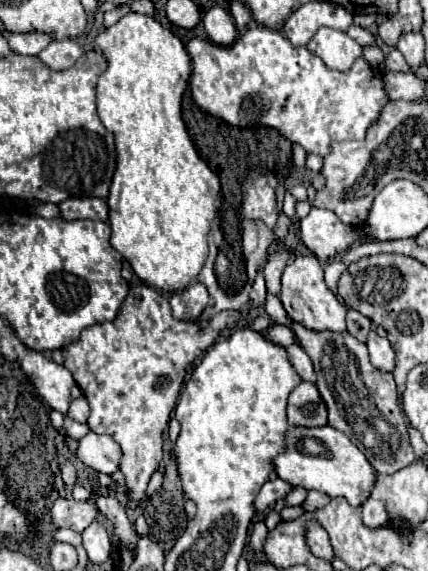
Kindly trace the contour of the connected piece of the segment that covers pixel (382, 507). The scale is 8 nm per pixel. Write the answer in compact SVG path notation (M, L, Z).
M372 497L366 499L366 503L362 505L362 519L366 527L380 527L388 523L388 509L384 501L376 501Z

